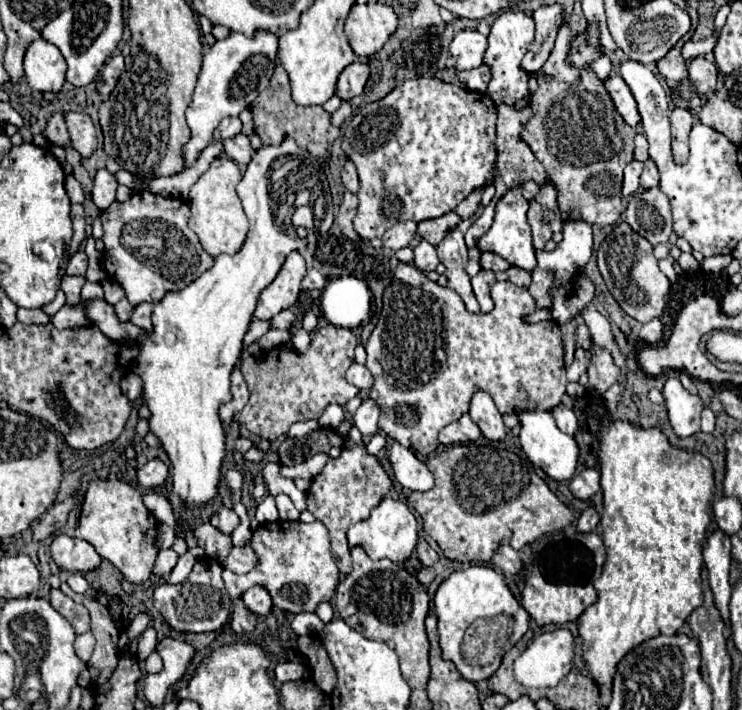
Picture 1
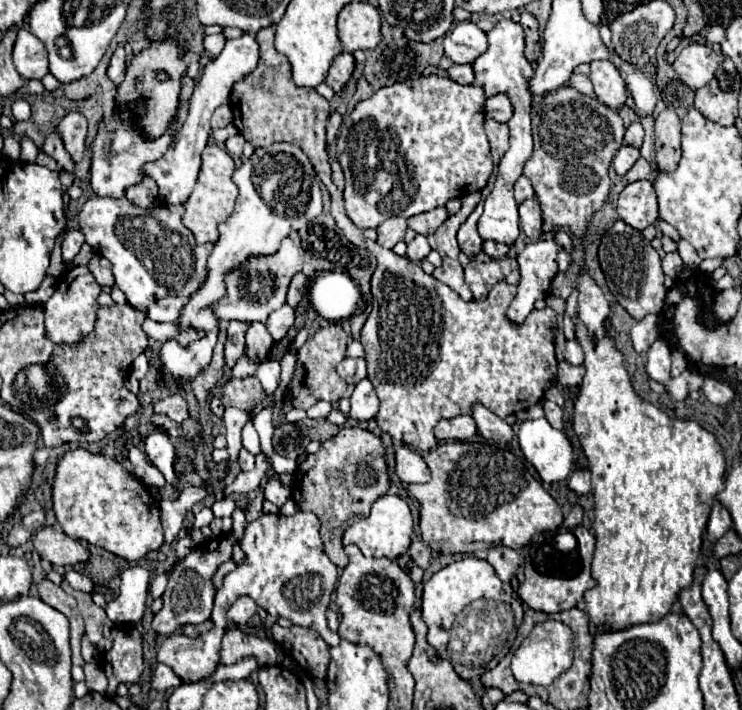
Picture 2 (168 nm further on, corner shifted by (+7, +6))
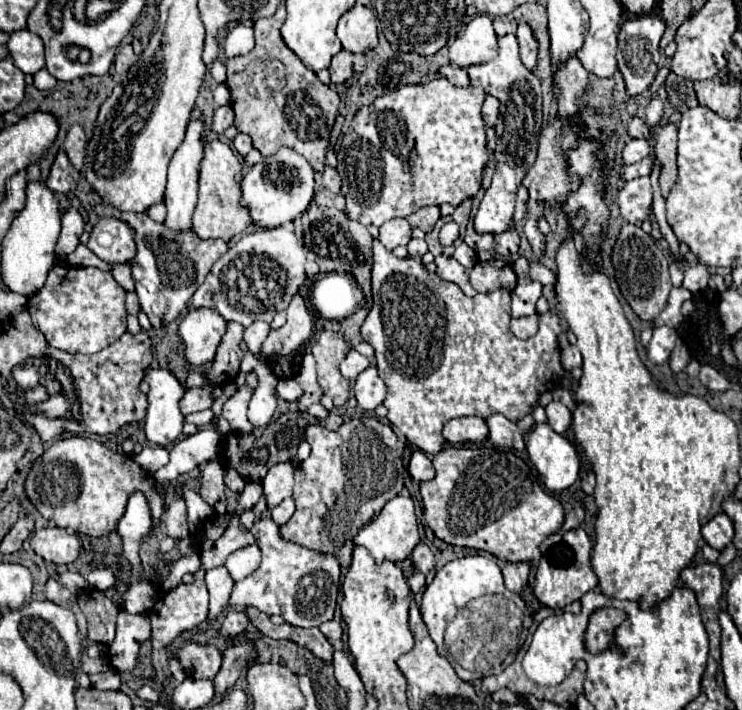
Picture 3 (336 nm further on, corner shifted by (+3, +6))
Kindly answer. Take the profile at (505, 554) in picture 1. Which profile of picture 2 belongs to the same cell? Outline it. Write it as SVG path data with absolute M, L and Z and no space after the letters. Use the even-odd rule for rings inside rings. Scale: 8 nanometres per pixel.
M506 546L490 548L486 560L494 566L494 570L502 582L510 582L510 578L516 574L516 568L520 564L518 552L512 548L506 548Z

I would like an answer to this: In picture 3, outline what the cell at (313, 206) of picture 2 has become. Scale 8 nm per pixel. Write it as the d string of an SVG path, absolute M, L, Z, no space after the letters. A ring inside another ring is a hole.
M252 166L248 170L248 174L242 180L242 202L250 208L250 216L256 226L278 228L286 222L292 222L296 216L300 216L308 208L308 204L312 202L312 196L314 196L314 170L300 170L300 166L298 166L298 178L288 178L288 180L298 180L298 182L294 182L294 188L270 188L268 178L264 178L262 166Z

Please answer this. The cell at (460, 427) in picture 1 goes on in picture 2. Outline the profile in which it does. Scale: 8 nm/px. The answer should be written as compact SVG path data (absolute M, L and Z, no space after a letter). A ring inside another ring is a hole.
M456 416L440 420L434 428L438 440L470 440L476 434L476 422L472 416Z

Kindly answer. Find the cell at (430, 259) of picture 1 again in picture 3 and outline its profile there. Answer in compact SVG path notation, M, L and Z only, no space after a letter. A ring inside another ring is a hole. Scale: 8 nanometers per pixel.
M412 238L412 240L408 242L408 256L412 256L412 258L420 260L426 252L428 252L428 246L426 246L426 242L424 242L424 240Z

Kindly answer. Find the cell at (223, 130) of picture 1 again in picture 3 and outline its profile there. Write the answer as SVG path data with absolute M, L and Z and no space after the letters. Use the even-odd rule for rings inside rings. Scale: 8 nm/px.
M220 106L214 110L214 118L212 118L212 130L222 134L226 128L230 128L234 124L234 110L232 106Z

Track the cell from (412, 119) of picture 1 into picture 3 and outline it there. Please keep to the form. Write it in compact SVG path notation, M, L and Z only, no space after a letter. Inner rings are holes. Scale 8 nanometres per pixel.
M436 78L428 84L416 84L416 86L402 86L390 94L384 94L380 98L376 98L370 106L364 106L358 110L358 114L354 116L348 132L344 134L342 142L340 142L340 148L336 152L338 156L338 172L340 172L340 178L342 178L342 194L346 198L346 216L350 220L358 220L360 224L368 226L368 224L374 224L374 226L382 226L386 220L392 220L392 218L406 218L410 216L412 212L424 208L424 206L430 206L430 204L452 204L452 206L458 206L462 204L466 198L472 198L476 196L476 192L480 190L480 184L482 184L482 174L484 174L484 166L488 162L488 152L486 152L486 126L482 122L482 116L480 116L480 108L482 108L482 102L486 98L486 92L480 90L480 88L474 88L474 86L468 86L468 88L458 88L458 86L452 86L446 78Z

